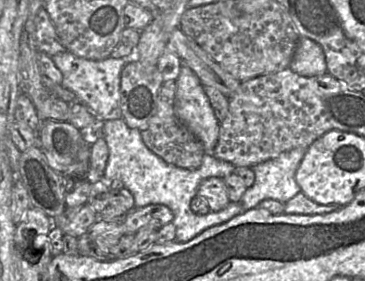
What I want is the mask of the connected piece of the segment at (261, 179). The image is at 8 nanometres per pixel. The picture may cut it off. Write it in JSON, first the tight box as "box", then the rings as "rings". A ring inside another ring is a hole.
{"box":[239,148,305,211],"rings":[[[294,148],[250,167],[254,171],[255,181],[239,201],[244,211],[256,208],[265,199],[285,204],[301,192],[295,173],[305,151],[303,148]]]}

